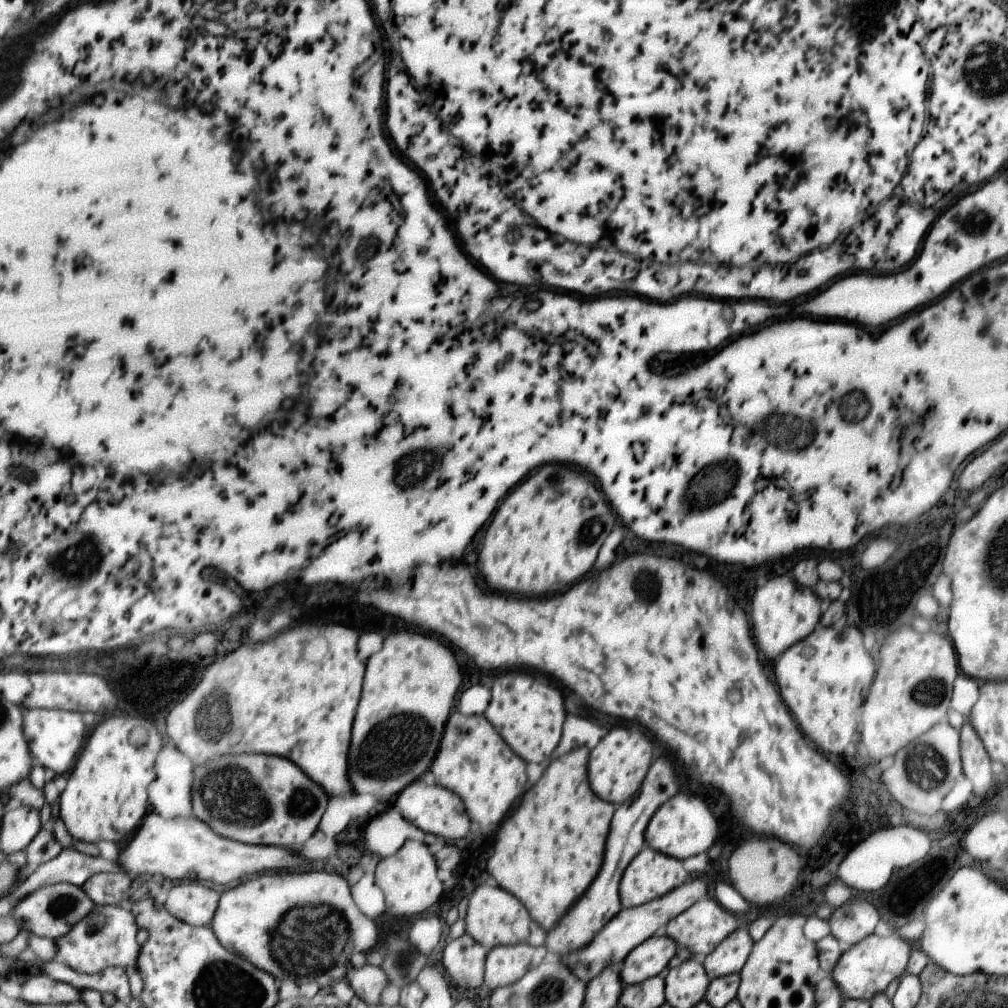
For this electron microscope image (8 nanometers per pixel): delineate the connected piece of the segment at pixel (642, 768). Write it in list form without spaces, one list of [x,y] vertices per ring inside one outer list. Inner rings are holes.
[[[613,728],[605,734],[605,738],[589,752],[589,788],[601,800],[609,800],[611,804],[623,804],[627,798],[635,795],[645,772],[651,762],[651,742],[639,734],[625,728]]]

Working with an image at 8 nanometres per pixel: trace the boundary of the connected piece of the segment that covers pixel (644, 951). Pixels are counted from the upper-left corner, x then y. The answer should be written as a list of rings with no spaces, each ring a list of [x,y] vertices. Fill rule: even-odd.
[[[652,935],[625,956],[618,978],[625,985],[640,984],[656,976],[676,954],[677,944],[667,936]]]

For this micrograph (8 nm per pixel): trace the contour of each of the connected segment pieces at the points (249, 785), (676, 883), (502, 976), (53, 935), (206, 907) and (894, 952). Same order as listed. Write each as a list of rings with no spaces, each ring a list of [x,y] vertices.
[[[225,756],[199,766],[195,776],[195,816],[211,826],[213,810],[213,830],[247,844],[305,844],[319,830],[331,796],[295,762],[279,756]]]
[[[645,844],[636,859],[629,864],[625,872],[625,880],[621,880],[621,904],[625,904],[625,908],[637,906],[637,904],[650,902],[659,896],[668,895],[675,888],[681,887],[687,878],[681,866],[682,863],[675,857],[659,853]]]
[[[529,944],[502,945],[487,950],[484,961],[484,984],[490,991],[519,981],[528,971],[538,967],[549,954],[545,946]]]
[[[58,883],[37,890],[25,898],[15,909],[13,918],[37,937],[48,937],[53,941],[66,936],[96,908],[97,904],[88,896],[83,887],[70,883]]]
[[[179,882],[164,901],[178,920],[193,927],[211,926],[220,909],[222,894],[201,882]]]
[[[871,934],[857,942],[849,951],[842,953],[840,960],[831,971],[832,980],[847,999],[869,1000],[886,990],[891,980],[903,976],[909,962],[909,944],[897,936],[879,938]]]

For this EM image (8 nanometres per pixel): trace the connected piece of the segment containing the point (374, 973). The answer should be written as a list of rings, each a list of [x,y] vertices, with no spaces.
[[[369,964],[361,969],[349,968],[345,978],[354,996],[359,997],[367,1007],[378,1004],[383,988],[389,984],[383,970]]]

